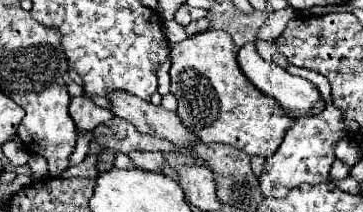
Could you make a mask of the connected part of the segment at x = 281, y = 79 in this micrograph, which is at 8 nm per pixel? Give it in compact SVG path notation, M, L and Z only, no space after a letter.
M245 43L243 47L237 49L237 63L243 71L243 75L255 85L259 87L261 91L269 93L273 99L279 101L279 105L293 117L299 117L299 115L305 115L305 113L311 113L311 107L313 103L317 103L321 99L319 91L307 81L307 79L301 79L301 77L295 77L295 75L289 75L283 67L275 65L273 61L267 61L263 59L259 53L257 53L257 47L255 43Z

